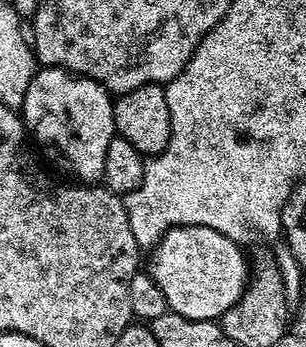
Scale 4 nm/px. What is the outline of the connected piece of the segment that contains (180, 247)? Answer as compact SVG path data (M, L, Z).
M176 226L170 229L158 245L149 251L150 266L148 273L164 292L167 307L180 316L188 316L192 320L218 320L246 290L248 281L248 258L242 255L243 247L228 236L203 226Z

